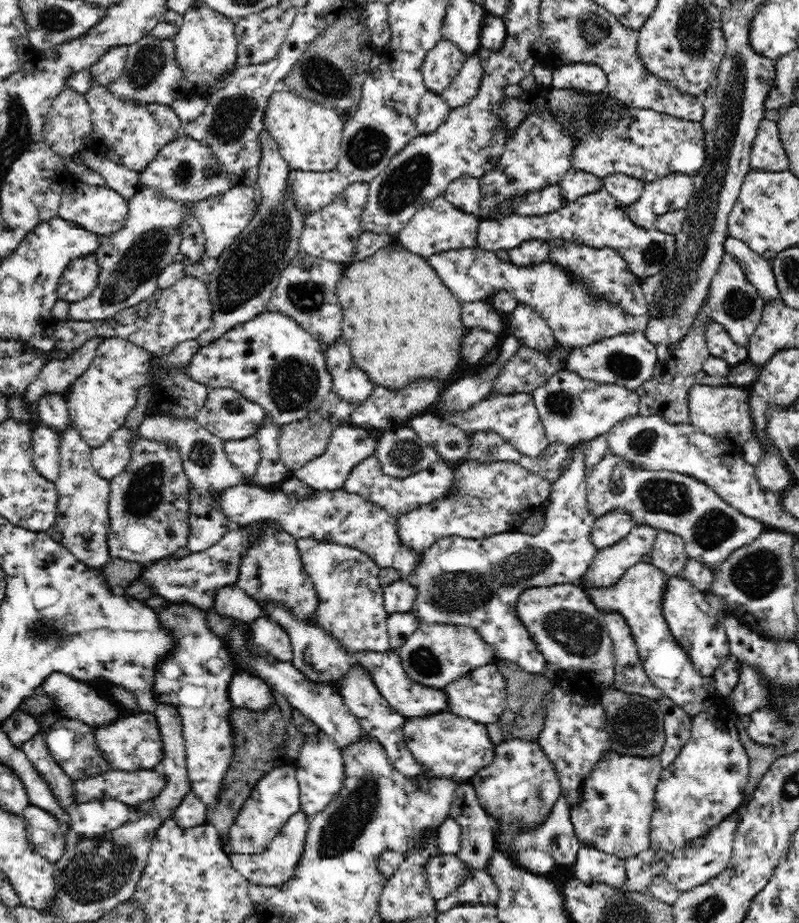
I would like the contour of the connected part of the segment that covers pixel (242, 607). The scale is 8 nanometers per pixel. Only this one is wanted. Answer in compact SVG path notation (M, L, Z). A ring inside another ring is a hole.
M234 587L220 588L216 595L214 611L224 617L251 622L262 616L262 607L244 589Z

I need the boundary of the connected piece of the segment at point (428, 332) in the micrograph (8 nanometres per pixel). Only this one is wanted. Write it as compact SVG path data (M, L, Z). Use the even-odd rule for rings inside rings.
M395 241L380 248L373 256L347 265L336 296L343 313L342 341L348 345L356 366L368 374L376 387L402 389L422 378L451 380L458 375L466 332L461 320L461 303L425 257L410 253Z

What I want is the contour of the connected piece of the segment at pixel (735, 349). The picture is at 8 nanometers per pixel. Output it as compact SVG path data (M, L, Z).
M709 318L705 324L705 341L710 354L715 357L723 357L731 366L746 363L748 349L740 345L724 325Z

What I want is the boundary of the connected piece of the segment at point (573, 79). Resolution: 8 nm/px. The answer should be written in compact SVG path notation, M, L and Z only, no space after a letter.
M570 63L553 70L551 86L561 89L583 89L600 94L608 88L608 77L600 65Z

